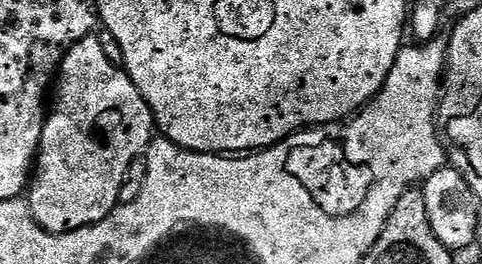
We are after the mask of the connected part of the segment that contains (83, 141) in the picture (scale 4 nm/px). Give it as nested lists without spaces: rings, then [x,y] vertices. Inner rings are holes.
[[[97,36],[79,40],[61,61],[55,82],[57,111],[45,119],[41,147],[37,150],[31,185],[27,190],[29,210],[49,234],[66,234],[103,220],[119,204],[119,192],[131,160],[142,157],[155,137],[153,113],[139,88],[118,63],[103,50]]]

